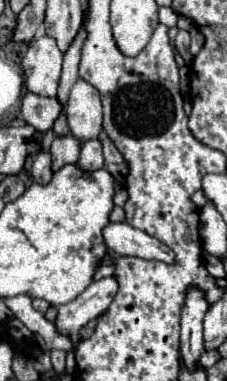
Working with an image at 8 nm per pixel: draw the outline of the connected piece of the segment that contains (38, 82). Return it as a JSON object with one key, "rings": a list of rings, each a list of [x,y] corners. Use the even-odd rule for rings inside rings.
{"rings":[[[44,35],[32,41],[22,59],[22,67],[28,91],[44,97],[56,97],[62,69],[62,51],[52,37]]]}

